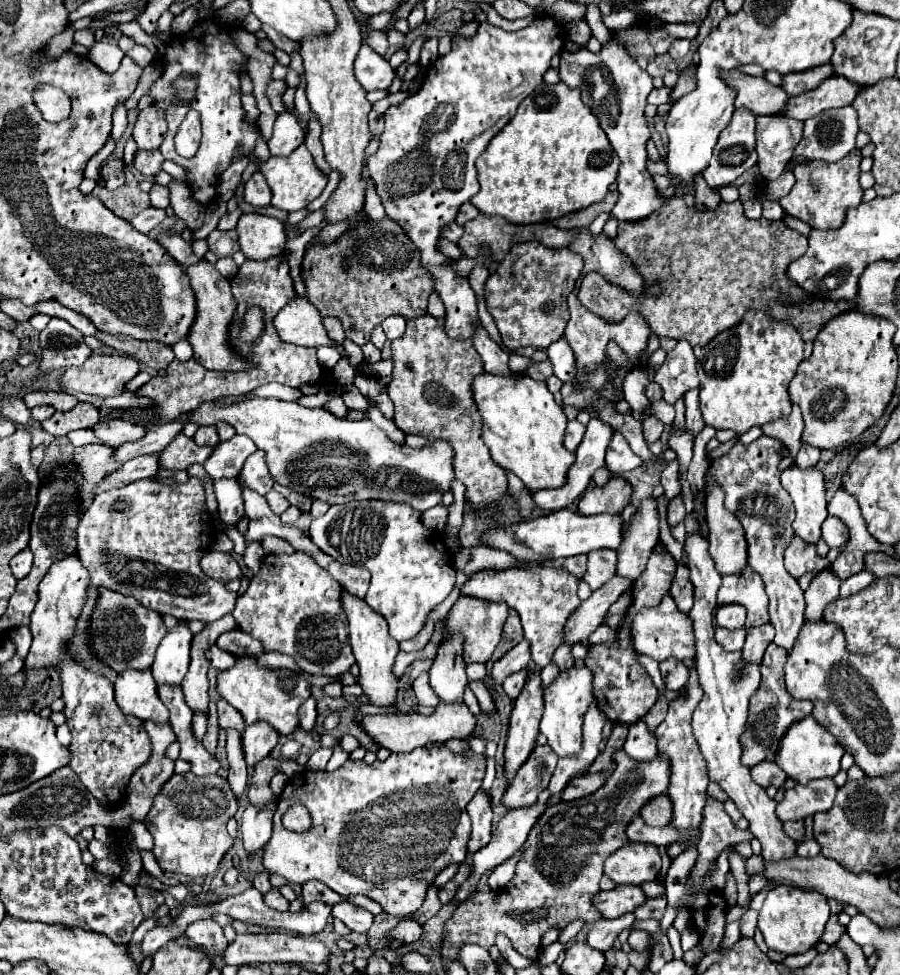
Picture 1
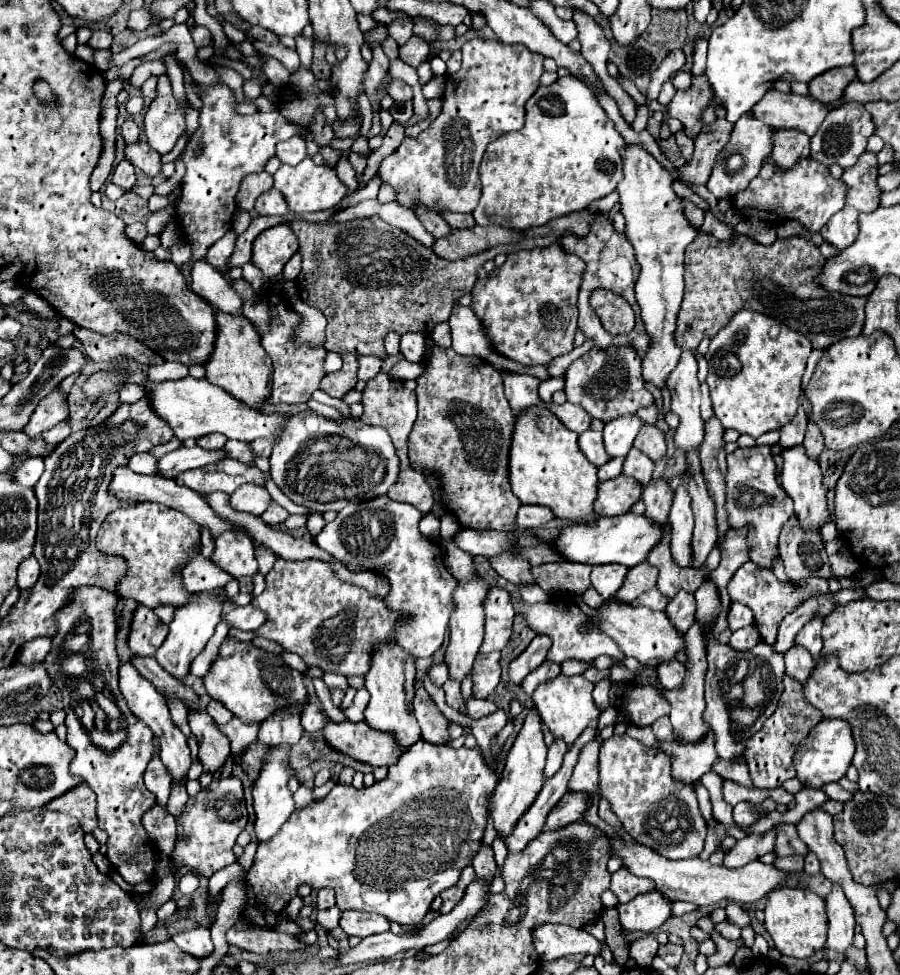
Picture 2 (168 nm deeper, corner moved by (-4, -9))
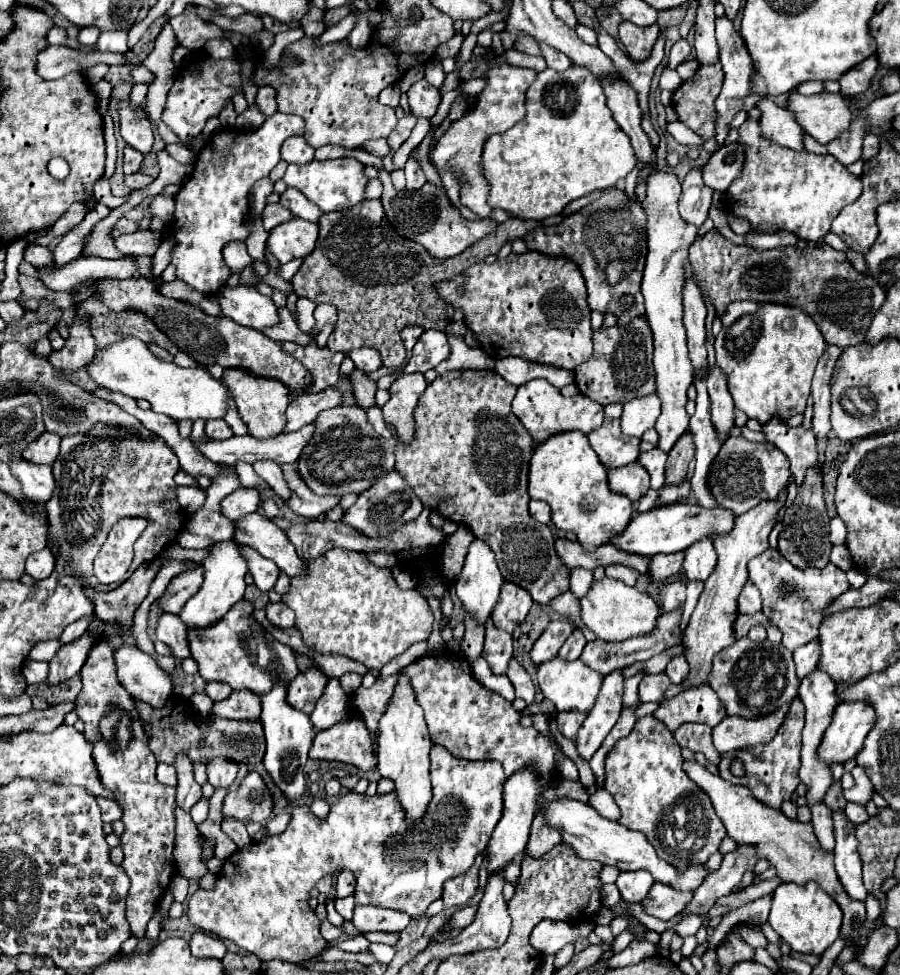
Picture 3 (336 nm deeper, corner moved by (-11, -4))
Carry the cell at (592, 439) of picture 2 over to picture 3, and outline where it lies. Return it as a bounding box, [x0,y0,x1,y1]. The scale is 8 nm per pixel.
[589,419,641,469]

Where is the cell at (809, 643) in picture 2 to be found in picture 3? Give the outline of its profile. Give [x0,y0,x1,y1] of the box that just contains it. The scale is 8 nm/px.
[793,639,819,681]

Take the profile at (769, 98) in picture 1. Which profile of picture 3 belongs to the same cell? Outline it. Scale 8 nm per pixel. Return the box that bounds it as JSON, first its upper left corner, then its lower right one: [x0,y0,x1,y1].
[787,93,851,145]

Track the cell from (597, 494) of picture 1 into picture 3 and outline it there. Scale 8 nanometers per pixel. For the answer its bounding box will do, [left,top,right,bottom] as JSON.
[609,463,649,503]

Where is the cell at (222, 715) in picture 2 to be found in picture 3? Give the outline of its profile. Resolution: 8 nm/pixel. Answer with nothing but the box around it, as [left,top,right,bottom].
[205,681,231,701]

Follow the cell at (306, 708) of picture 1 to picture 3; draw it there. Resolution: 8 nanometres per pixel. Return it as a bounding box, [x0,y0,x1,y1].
[311,679,347,731]

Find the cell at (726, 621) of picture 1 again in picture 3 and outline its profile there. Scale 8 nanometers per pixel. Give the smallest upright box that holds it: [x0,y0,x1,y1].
[739,581,761,615]

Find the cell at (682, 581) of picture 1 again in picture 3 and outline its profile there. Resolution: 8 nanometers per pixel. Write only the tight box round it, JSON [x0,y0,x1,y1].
[581,609,681,675]

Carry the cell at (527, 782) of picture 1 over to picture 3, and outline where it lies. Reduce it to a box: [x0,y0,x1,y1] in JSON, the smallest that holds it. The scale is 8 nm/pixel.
[557,711,585,739]

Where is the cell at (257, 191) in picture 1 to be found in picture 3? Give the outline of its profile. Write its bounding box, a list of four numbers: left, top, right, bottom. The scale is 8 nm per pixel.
[281,187,323,221]

